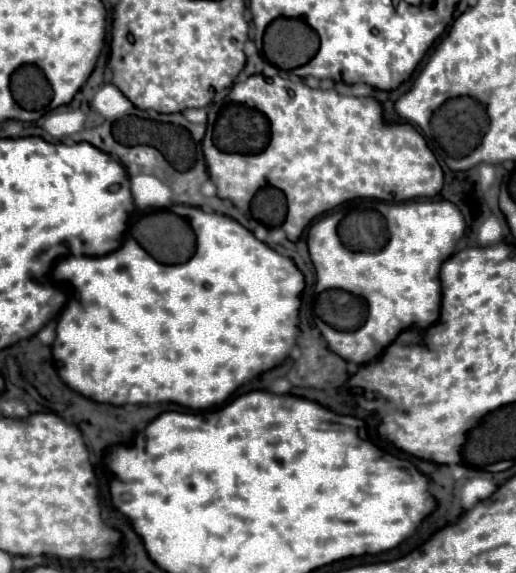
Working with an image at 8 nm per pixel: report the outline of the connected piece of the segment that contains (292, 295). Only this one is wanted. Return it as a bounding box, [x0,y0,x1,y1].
[49,206,305,410]

